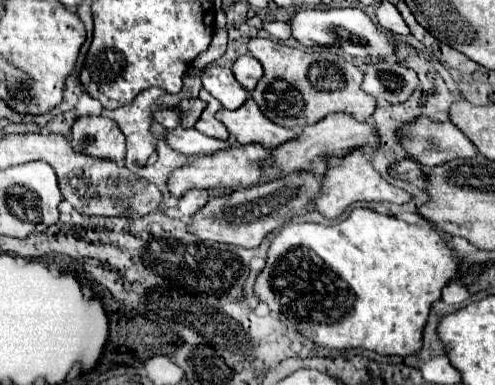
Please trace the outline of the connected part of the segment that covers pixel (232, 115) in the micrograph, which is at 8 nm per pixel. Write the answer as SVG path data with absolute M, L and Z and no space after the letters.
M248 97L246 103L234 111L220 109L216 113L216 119L226 125L226 129L236 137L240 145L258 143L266 149L274 149L296 137L292 129L274 125L270 119L262 117L262 111L252 97Z

